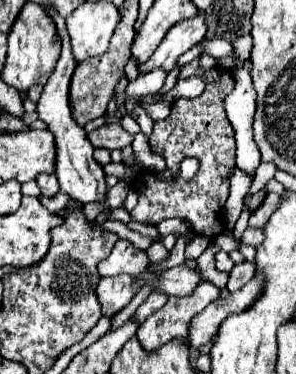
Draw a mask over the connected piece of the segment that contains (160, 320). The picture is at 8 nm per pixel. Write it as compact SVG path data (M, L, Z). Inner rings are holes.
M201 281L191 295L171 297L167 303L147 317L137 329L137 339L149 349L157 349L173 337L187 337L189 321L195 313L203 311L207 303L219 299L221 289L211 281Z

